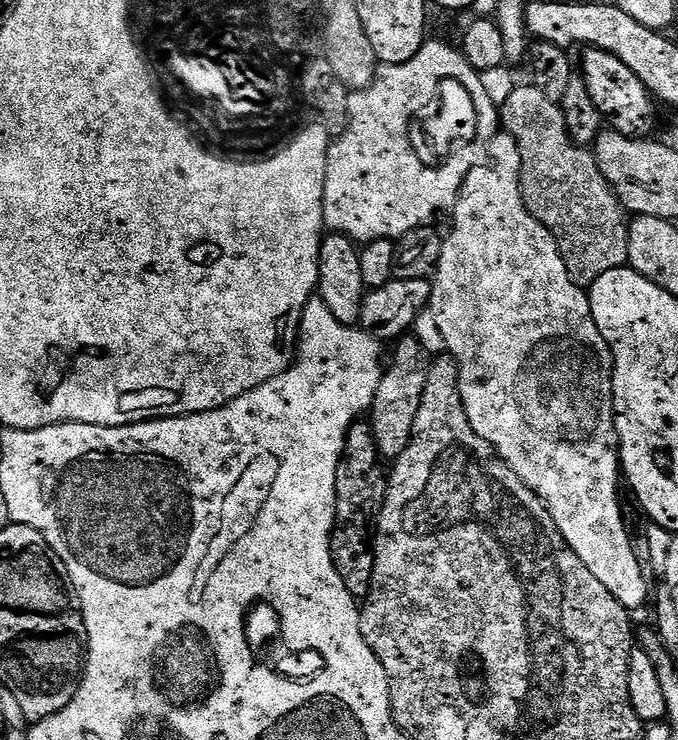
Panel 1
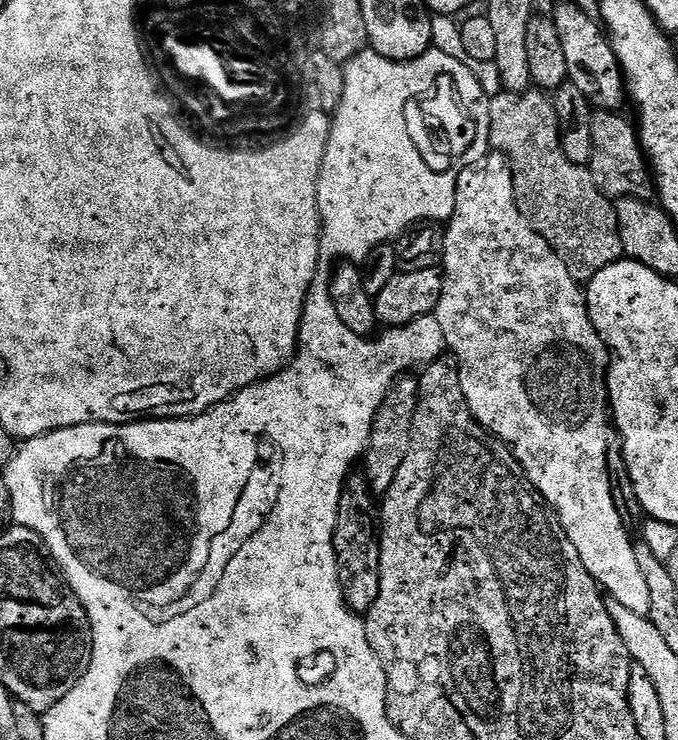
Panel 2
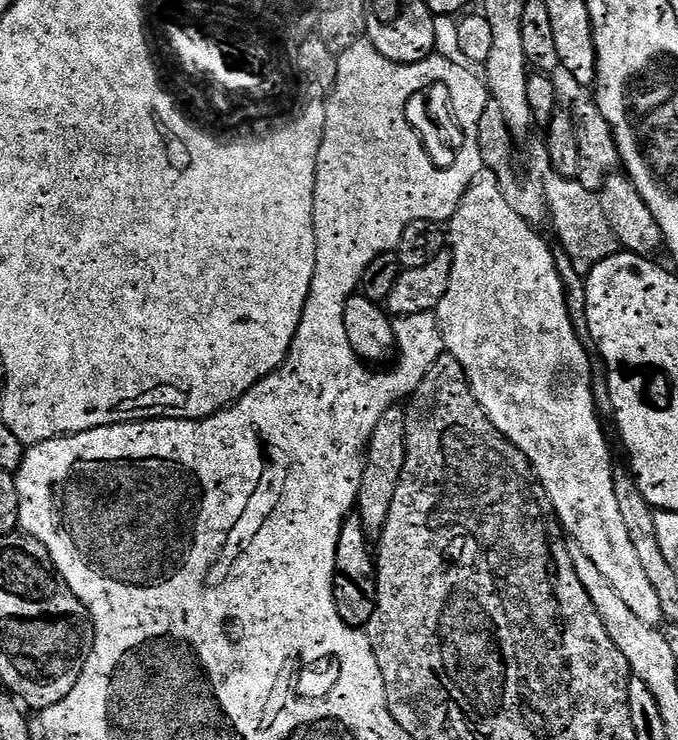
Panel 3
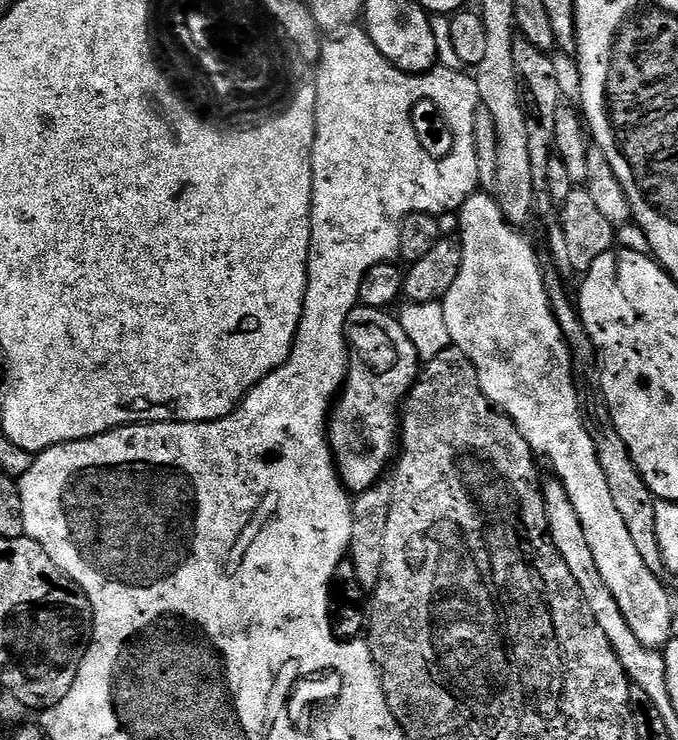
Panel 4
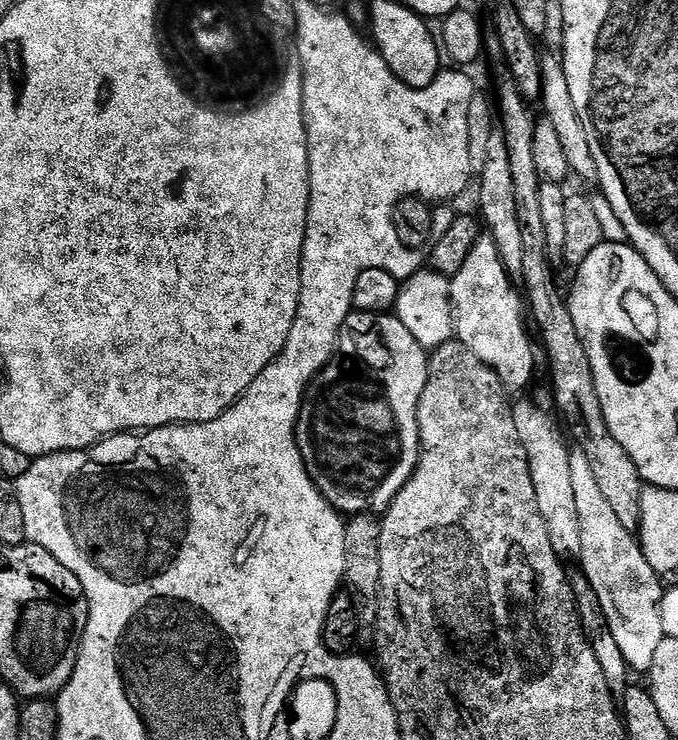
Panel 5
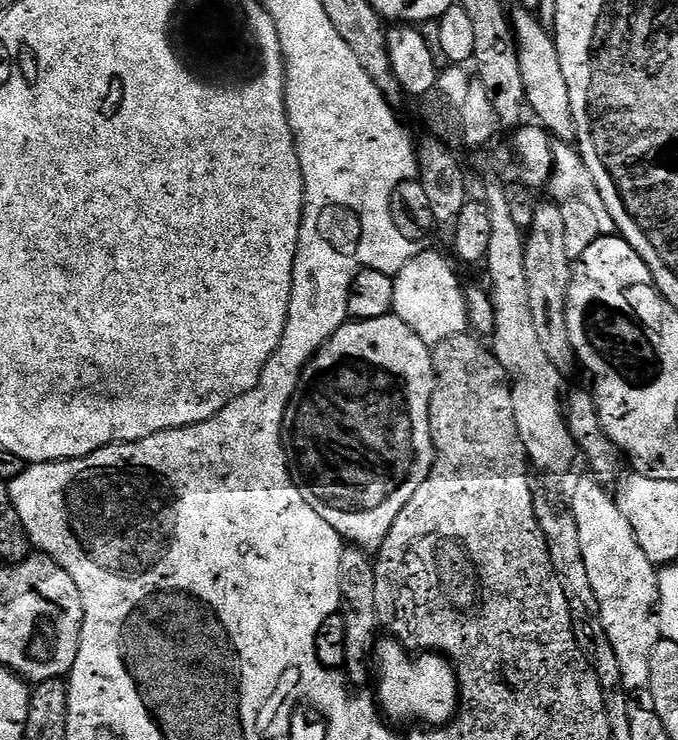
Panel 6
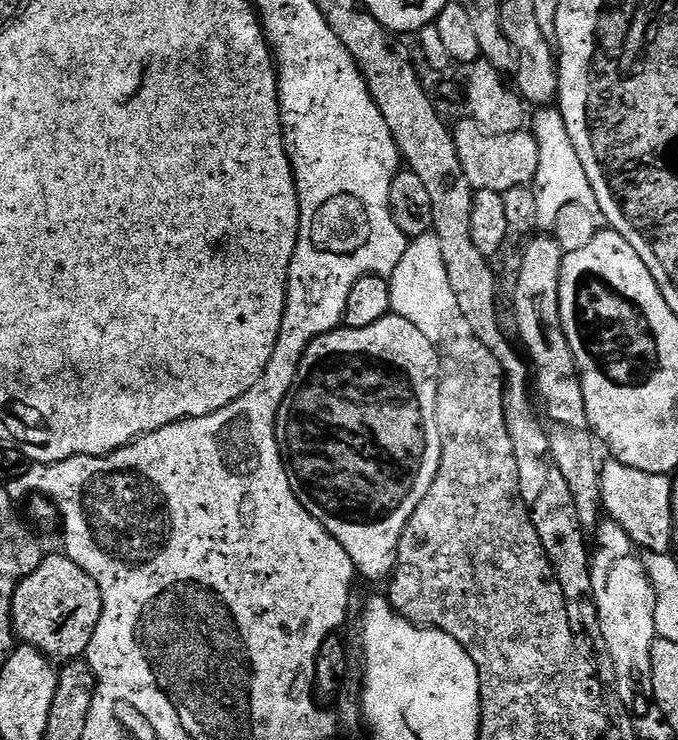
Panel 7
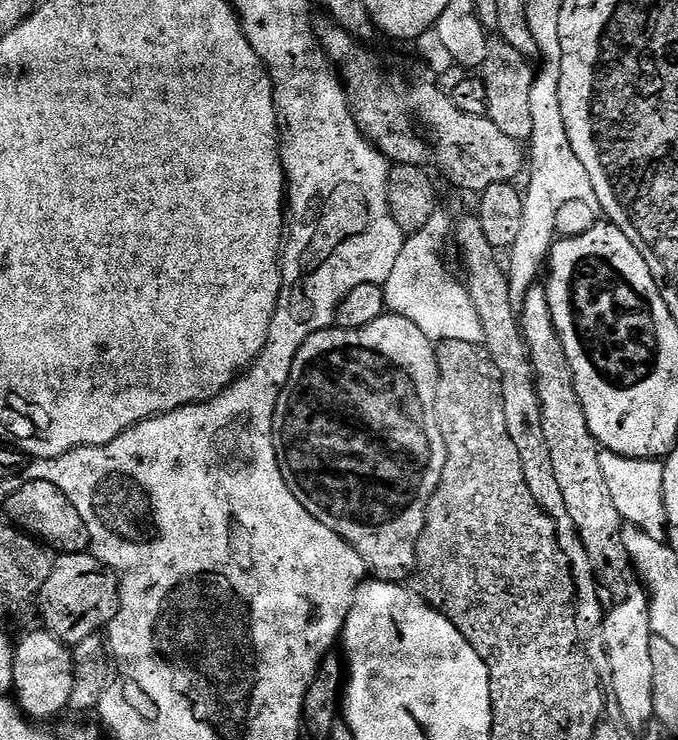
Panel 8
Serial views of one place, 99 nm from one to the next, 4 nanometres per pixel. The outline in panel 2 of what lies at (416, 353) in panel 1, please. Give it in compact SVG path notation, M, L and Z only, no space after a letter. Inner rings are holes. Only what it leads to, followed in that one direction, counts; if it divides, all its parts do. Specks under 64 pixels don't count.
M412 376L399 377L374 416L367 450L362 458L362 474L367 478L373 495L383 496L388 492L393 485L395 475L398 474L399 467L409 453L418 396L419 381Z

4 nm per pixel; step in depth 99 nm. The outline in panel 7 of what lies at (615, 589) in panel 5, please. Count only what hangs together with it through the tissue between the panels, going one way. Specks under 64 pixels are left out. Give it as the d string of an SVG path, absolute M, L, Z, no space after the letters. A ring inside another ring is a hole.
M608 518L595 529L594 535L596 544L594 540L590 563L594 602L598 606L600 619L600 640L603 651L614 658L615 691L619 692L625 702L632 702L640 698L635 696L640 696L643 692L645 695L652 687L650 650L658 638L654 622L654 586L648 577L648 569L644 566L641 553L626 530L622 530L622 526Z

